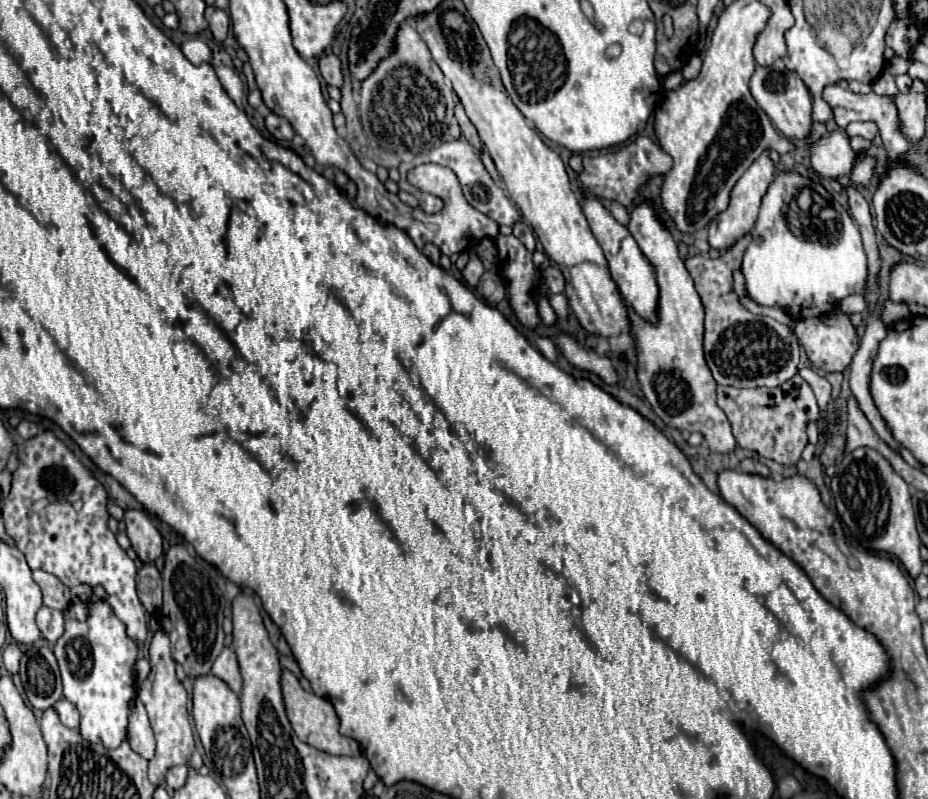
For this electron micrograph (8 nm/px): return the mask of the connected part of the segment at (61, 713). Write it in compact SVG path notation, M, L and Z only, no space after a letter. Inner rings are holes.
M62 698L62 700L58 700L54 704L54 710L56 710L56 714L58 714L58 718L60 718L60 722L64 726L78 728L78 710L76 710L76 706L72 702L68 702L66 698Z

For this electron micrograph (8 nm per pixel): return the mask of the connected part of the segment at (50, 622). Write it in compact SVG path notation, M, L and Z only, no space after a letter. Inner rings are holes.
M42 606L36 614L36 624L38 624L42 636L50 644L54 644L64 632L64 614L60 610L52 610L48 606Z

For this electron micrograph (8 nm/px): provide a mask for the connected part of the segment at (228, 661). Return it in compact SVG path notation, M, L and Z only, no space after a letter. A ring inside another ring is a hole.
M224 648L220 652L220 656L214 660L214 666L212 666L212 674L222 678L236 694L242 690L242 676L240 676L240 670L238 670L238 660L236 660L236 654L232 648Z

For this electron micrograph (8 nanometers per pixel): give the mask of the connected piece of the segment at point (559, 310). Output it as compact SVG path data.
M560 293L555 295L550 295L549 297L550 305L559 317L567 318L569 315L569 307L566 297Z

